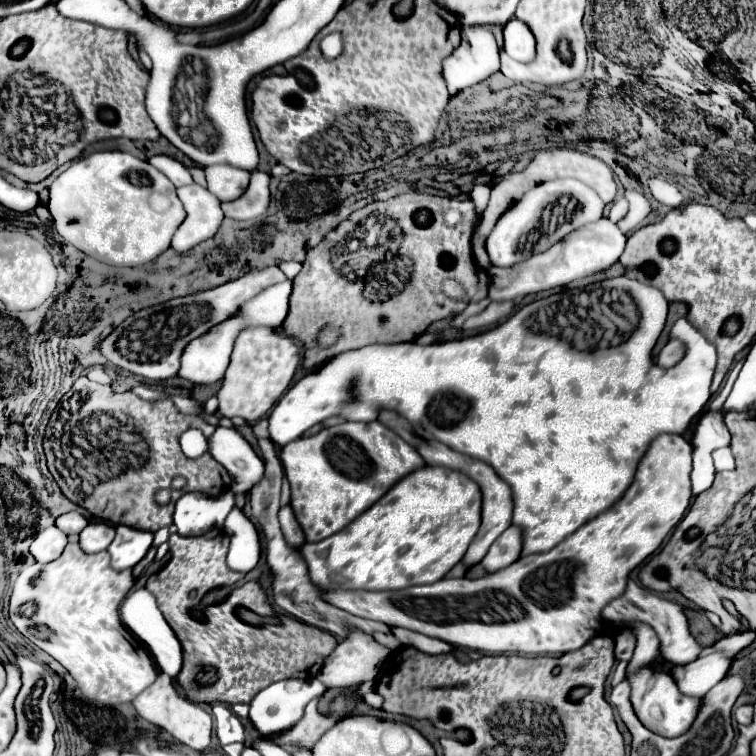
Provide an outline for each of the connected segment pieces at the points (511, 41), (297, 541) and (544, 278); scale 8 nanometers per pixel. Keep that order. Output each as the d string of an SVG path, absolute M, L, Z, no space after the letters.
M512 19L504 27L504 49L506 53L522 63L530 63L536 57L536 39L526 23Z
M284 505L280 507L280 513L278 513L278 519L280 519L280 525L282 525L282 533L284 533L284 539L288 541L290 547L300 547L304 543L304 533L292 513L292 507L290 505Z
M602 217L590 225L584 225L582 229L576 229L574 233L568 233L562 241L554 243L548 251L538 253L536 257L520 261L518 265L512 265L508 269L490 267L488 297L490 301L510 301L514 297L524 297L528 293L538 293L544 289L568 285L596 271L604 271L606 267L616 263L624 251L624 245L626 245L626 235L608 217Z

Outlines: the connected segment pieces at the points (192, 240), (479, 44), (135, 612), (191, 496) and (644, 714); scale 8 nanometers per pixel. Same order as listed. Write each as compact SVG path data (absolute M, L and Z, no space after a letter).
M184 185L178 189L178 197L186 209L186 219L178 227L172 239L172 247L178 253L186 253L186 249L192 249L194 245L210 239L216 235L224 213L220 209L218 197L214 197L206 187L202 185Z
M464 27L460 47L444 59L444 79L450 95L472 87L500 71L498 45L490 31Z
M146 591L144 609L122 609L120 615L122 621L148 645L160 671L176 677L182 667L182 647L162 617L154 595Z
M226 491L218 497L204 493L186 493L176 501L174 525L180 535L198 537L210 531L212 527L222 527L226 515L234 509L236 495Z
M646 665L630 673L628 683L632 687L630 701L634 707L634 713L642 721L642 725L646 725L646 729L650 729L652 733L658 733L662 737L680 737L682 733L686 733L686 729L690 729L690 725L694 723L694 717L698 717L702 699L682 695L668 673L654 671L650 665Z

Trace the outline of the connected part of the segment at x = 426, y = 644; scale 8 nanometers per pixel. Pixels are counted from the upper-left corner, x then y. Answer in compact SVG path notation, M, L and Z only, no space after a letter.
M390 629L390 633L400 641L400 645L408 645L408 647L416 647L422 653L428 655L442 655L442 653L452 653L454 647L448 643L442 643L438 639L430 639L424 635L404 635L404 629Z

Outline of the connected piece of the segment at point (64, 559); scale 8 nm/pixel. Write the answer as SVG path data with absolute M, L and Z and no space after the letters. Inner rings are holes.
M72 541L34 581L34 591L30 591L34 617L18 617L10 609L10 619L24 637L68 669L84 697L102 705L130 703L158 677L144 645L128 633L118 615L120 603L132 587L132 569L116 571L110 567L106 551L88 555ZM96 631L108 631L108 639Z

